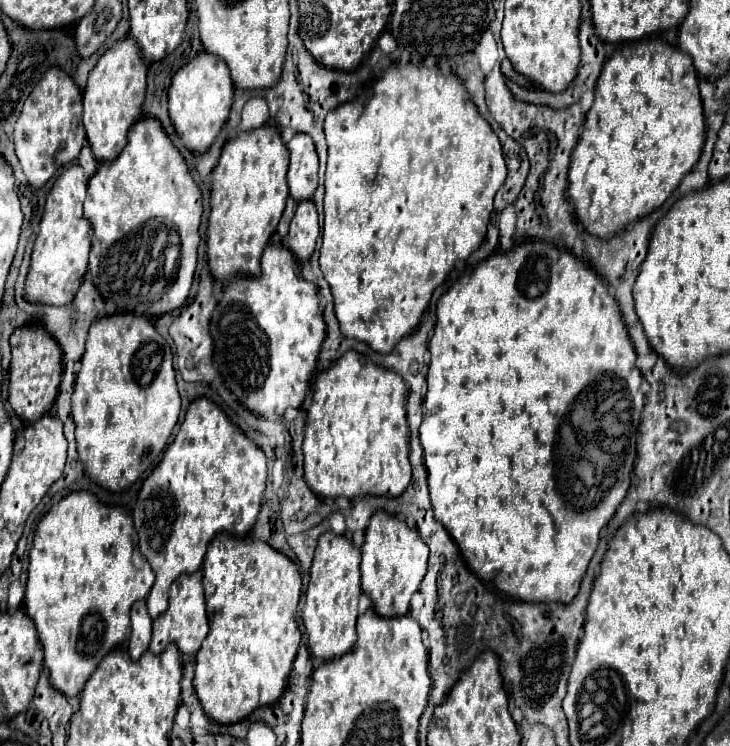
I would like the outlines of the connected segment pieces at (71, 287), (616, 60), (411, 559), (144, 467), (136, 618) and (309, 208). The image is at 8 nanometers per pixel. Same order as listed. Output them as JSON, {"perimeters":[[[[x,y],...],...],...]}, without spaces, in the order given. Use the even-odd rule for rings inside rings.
{"perimeters":[[[[81,166],[67,168],[53,184],[45,212],[41,218],[41,230],[35,238],[31,266],[23,286],[23,298],[33,304],[67,306],[73,302],[83,276],[87,272],[87,258],[91,250],[91,224],[83,216],[83,200],[87,194],[87,178]]],[[[641,40],[621,46],[601,72],[595,86],[595,102],[587,112],[585,130],[571,154],[565,196],[573,204],[575,218],[597,238],[611,238],[643,216],[657,210],[697,164],[705,142],[705,116],[697,86],[697,72],[681,50],[661,40]]],[[[379,510],[373,514],[365,532],[361,556],[361,588],[363,594],[371,598],[373,610],[383,618],[405,616],[409,612],[411,596],[419,590],[419,584],[427,574],[427,544],[403,520]]],[[[115,314],[115,316],[107,316],[105,320],[99,320],[97,324],[93,324],[93,328],[89,328],[89,336],[87,336],[87,348],[85,354],[81,358],[81,370],[77,374],[75,380],[75,392],[71,396],[71,418],[75,422],[75,440],[77,440],[77,454],[79,460],[85,466],[85,472],[89,474],[89,478],[99,484],[101,488],[109,490],[109,492],[123,492],[129,486],[133,486],[141,476],[145,476],[149,470],[153,470],[159,460],[161,460],[161,452],[165,450],[169,436],[177,424],[179,418],[179,410],[181,410],[181,396],[177,390],[177,382],[175,382],[175,368],[173,368],[173,352],[171,346],[167,344],[167,340],[155,330],[155,326],[151,324],[151,320],[147,320],[145,316],[133,316],[133,314]]],[[[139,600],[131,608],[131,638],[129,638],[129,656],[139,660],[139,656],[149,648],[151,640],[151,616],[147,612],[145,600]]],[[[311,200],[297,204],[295,216],[291,220],[291,230],[287,236],[287,248],[295,254],[299,262],[307,262],[311,258],[319,234],[321,228],[315,204]]]]}

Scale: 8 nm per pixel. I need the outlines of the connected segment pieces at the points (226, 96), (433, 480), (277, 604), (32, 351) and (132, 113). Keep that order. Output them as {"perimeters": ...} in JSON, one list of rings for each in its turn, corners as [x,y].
{"perimeters":[[[[199,54],[189,64],[185,64],[171,82],[169,88],[169,118],[175,132],[181,136],[187,150],[203,154],[215,142],[223,124],[229,118],[233,104],[233,82],[227,64],[213,54]]],[[[531,240],[515,246],[511,254],[499,254],[497,260],[485,260],[477,264],[473,272],[463,274],[441,296],[429,352],[431,362],[427,372],[425,418],[419,432],[435,518],[447,528],[473,574],[477,574],[483,582],[491,582],[495,590],[523,602],[571,602],[579,592],[587,564],[599,546],[601,530],[609,524],[617,506],[627,494],[637,456],[635,432],[639,428],[643,410],[643,392],[639,392],[643,378],[635,366],[637,354],[621,320],[617,302],[603,284],[601,276],[587,266],[587,262],[545,242]]],[[[223,532],[217,534],[207,548],[203,562],[203,588],[211,632],[197,652],[195,694],[209,720],[217,724],[243,722],[253,710],[273,706],[287,688],[289,672],[301,644],[301,632],[297,630],[295,620],[301,596],[299,566],[263,540],[233,538]]],[[[39,326],[17,328],[11,336],[11,366],[9,366],[9,404],[19,418],[33,424],[43,414],[47,414],[57,398],[61,382],[61,348]]],[[[131,38],[113,44],[113,48],[109,48],[109,52],[105,52],[91,70],[87,88],[83,92],[83,126],[93,156],[99,162],[115,160],[125,148],[129,128],[141,118],[145,78],[147,64],[139,56],[139,46]]]]}

